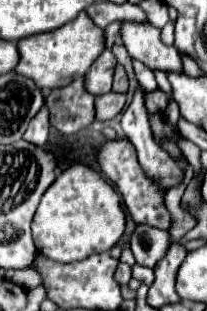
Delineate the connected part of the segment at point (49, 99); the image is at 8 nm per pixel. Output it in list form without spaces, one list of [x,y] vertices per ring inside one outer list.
[[[73,79],[69,85],[45,93],[45,105],[51,113],[51,125],[65,133],[77,133],[89,127],[95,119],[93,95],[85,89],[85,79]]]

